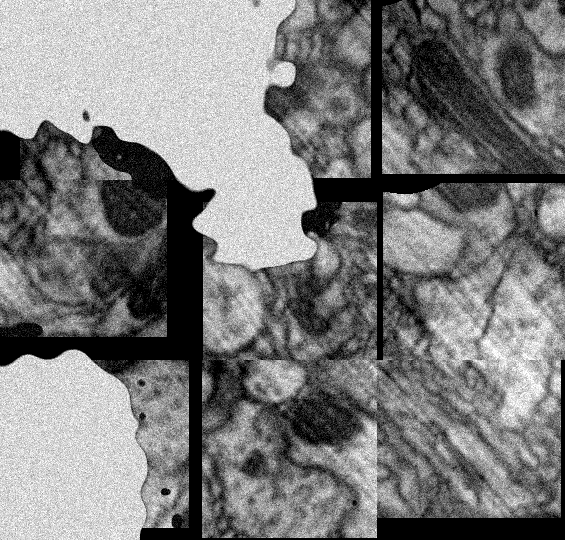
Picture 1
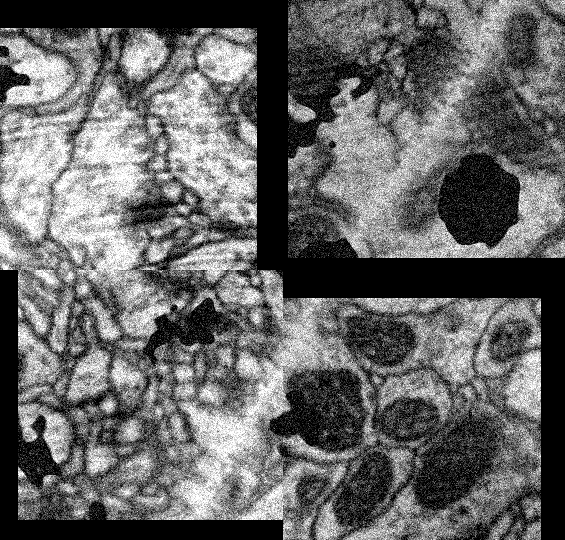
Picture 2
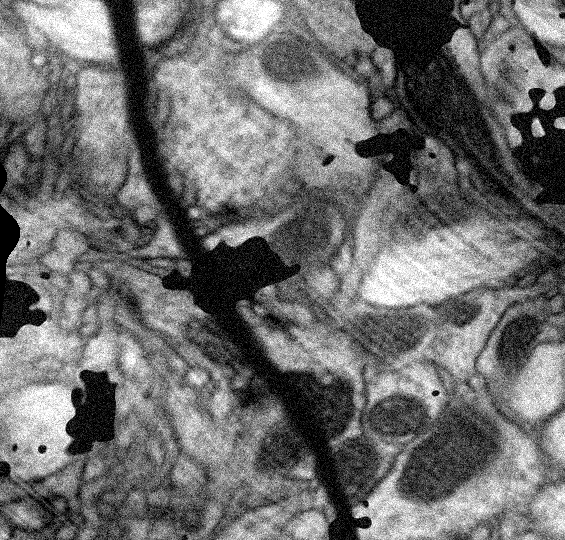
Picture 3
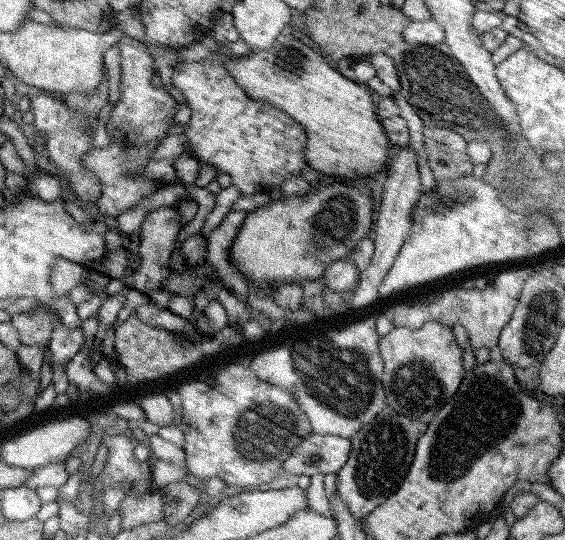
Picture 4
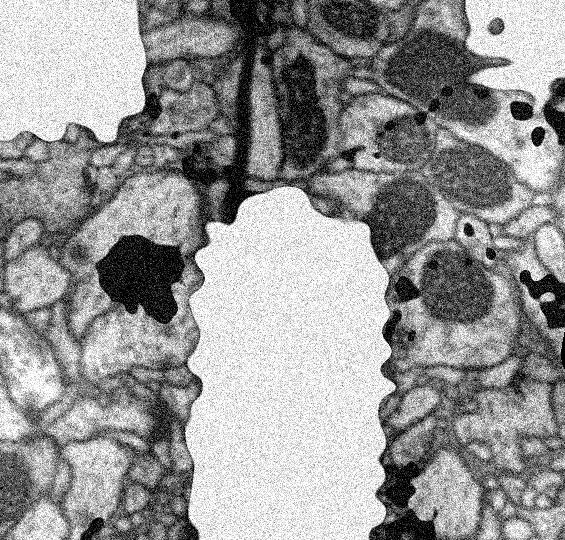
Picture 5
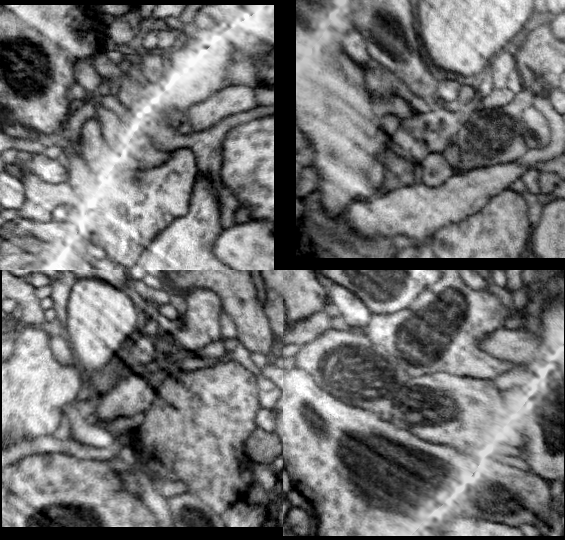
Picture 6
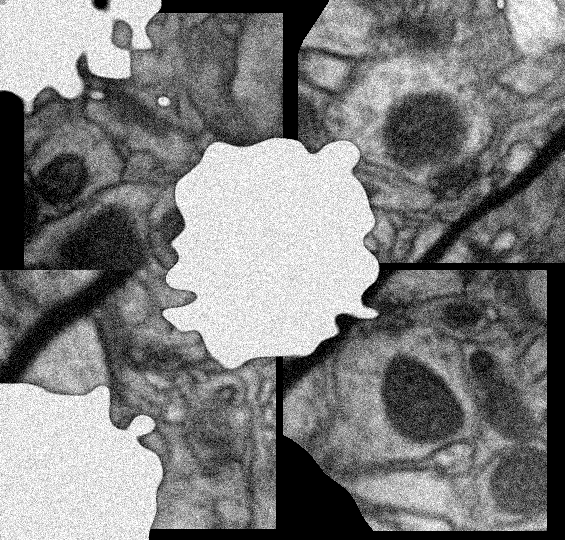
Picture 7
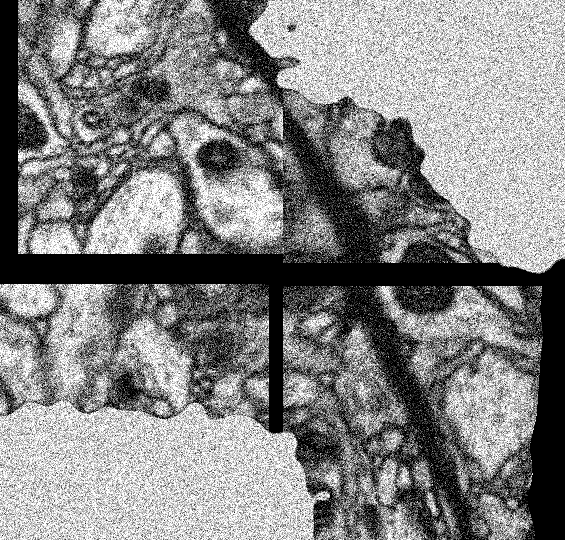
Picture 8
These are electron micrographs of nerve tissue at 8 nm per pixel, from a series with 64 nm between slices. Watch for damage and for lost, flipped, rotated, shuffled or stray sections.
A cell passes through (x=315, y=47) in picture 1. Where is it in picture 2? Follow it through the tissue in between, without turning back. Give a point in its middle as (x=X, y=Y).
(x=479, y=385)

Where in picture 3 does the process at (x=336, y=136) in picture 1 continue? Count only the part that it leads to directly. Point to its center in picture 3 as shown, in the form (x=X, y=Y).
(x=513, y=525)

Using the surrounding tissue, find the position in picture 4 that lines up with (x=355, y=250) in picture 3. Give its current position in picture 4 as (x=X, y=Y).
(x=376, y=246)

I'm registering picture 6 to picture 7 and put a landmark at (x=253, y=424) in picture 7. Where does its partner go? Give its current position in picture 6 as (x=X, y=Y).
(x=513, y=162)

